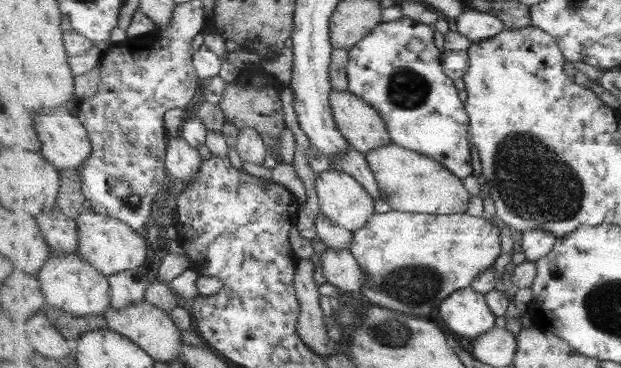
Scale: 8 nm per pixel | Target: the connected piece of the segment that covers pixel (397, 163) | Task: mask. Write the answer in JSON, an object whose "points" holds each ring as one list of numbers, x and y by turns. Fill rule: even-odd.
{"points":[[395,143,373,149,366,154,366,157,379,183,382,200,387,202,391,209,405,213,431,215,462,214,469,209,469,199,472,196,467,192,464,181,442,163]]}

